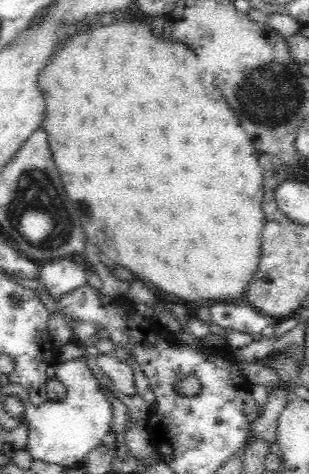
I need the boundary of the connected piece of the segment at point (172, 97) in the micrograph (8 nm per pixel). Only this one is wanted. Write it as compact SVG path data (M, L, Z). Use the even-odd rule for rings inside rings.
M121 16L109 26L95 26L87 32L73 34L61 50L51 58L49 66L41 70L39 84L45 92L45 104L47 104L47 118L45 128L49 130L49 142L55 154L55 164L61 172L63 186L67 190L69 200L77 206L79 218L83 224L83 230L87 234L89 244L93 244L99 254L105 254L111 262L127 268L135 280L141 278L143 282L155 286L157 290L187 300L187 302L237 302L243 300L249 282L255 278L259 260L261 260L261 242L263 242L263 230L267 226L265 218L265 206L263 206L263 190L265 190L265 166L259 164L261 154L255 150L253 142L249 140L249 134L241 128L235 112L223 98L223 94L215 88L207 90L205 78L203 78L203 66L195 58L197 54L189 50L185 44L169 42L163 36L155 36L149 24L141 24L135 20L123 22Z

